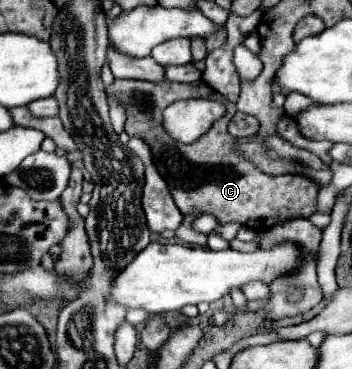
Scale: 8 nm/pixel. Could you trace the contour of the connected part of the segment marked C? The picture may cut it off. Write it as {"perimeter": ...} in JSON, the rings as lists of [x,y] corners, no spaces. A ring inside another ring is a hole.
{"perimeter":[[[114,79],[112,85],[106,87],[106,95],[118,99],[126,111],[126,133],[144,137],[148,147],[152,149],[152,159],[156,163],[158,173],[170,187],[176,207],[184,215],[214,215],[218,223],[240,223],[254,231],[268,231],[278,223],[284,223],[294,217],[310,217],[316,211],[316,195],[318,187],[300,175],[264,175],[250,161],[234,151],[234,137],[228,133],[228,123],[236,113],[236,103],[224,99],[218,91],[208,87],[204,81],[196,83],[172,83],[166,81],[162,85],[148,81],[128,81]],[[190,97],[208,97],[222,101],[228,113],[214,121],[214,125],[204,133],[196,143],[184,145],[172,139],[162,127],[162,111],[178,101]]]}

